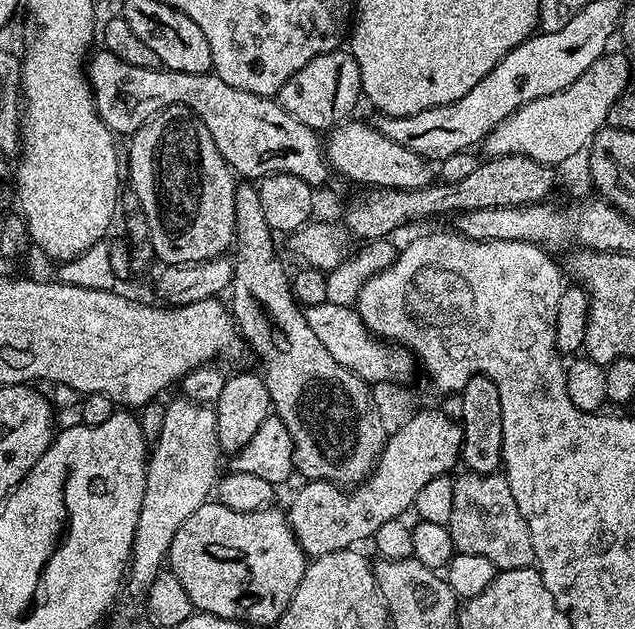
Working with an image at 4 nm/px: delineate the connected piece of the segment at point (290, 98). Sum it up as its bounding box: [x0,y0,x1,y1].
[277,49,363,133]

